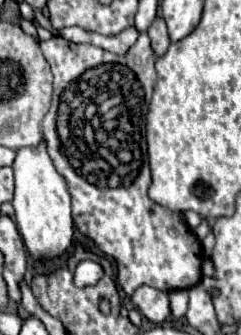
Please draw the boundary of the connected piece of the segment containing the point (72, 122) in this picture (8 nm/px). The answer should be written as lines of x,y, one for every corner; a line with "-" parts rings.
139,34
137,42
129,48
129,52
121,58
121,56
115,56
107,50
101,50
97,46
89,46
89,44
71,44
59,36
47,40
47,42
41,42
41,50
51,66
51,72
55,76
55,82
53,82
53,102
51,102
51,108
49,112
45,114
43,118
43,136
45,140
49,140
49,156
53,158
55,162
55,168
59,174
63,174
63,178
67,180
69,184
69,194
71,194
71,206
73,206
73,220
77,224
77,228
81,230
83,236
91,238
95,242
95,246
117,260
117,270
119,270
119,286
125,290
127,296
131,296
139,286
147,284
151,288
157,288
157,290
163,290
163,292
171,292
171,290
183,290
183,288
191,288
195,284
201,282
201,262
203,262
203,250
201,250
201,244
197,240
197,236
193,234
193,230
187,226
187,222
183,220
183,214
181,212
171,212
159,204
155,204
149,196
147,196
147,188
151,184
151,172
149,172
149,158
147,158
147,142
145,142
145,118
147,118
147,108
149,108
149,102
151,102
151,94
153,94
153,86
155,86
155,80
157,80
157,72
155,72
155,54
151,50
151,42
149,42
149,36
147,34

